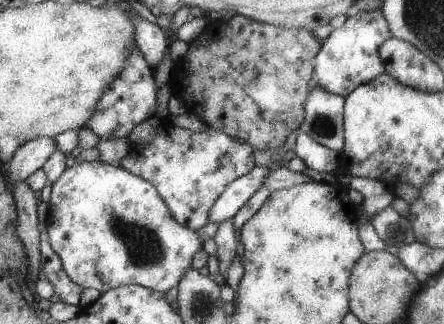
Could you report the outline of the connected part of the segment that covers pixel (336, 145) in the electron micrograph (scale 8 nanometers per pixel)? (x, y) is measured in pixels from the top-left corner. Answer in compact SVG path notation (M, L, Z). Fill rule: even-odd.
M313 80L304 102L304 121L300 130L321 146L340 153L346 143L345 103L344 96L318 88Z

